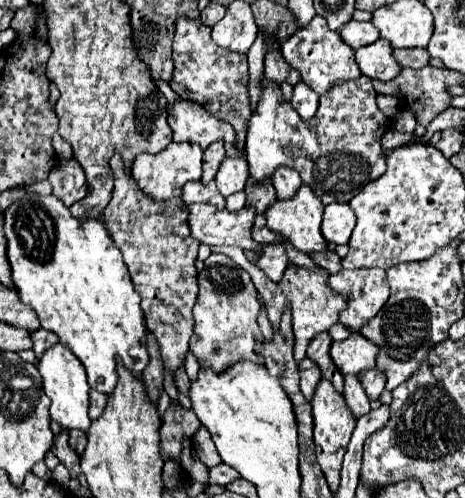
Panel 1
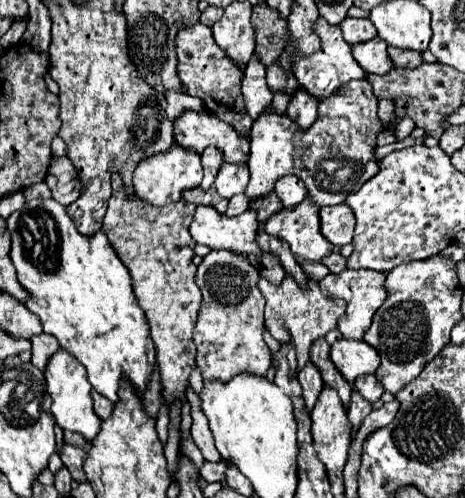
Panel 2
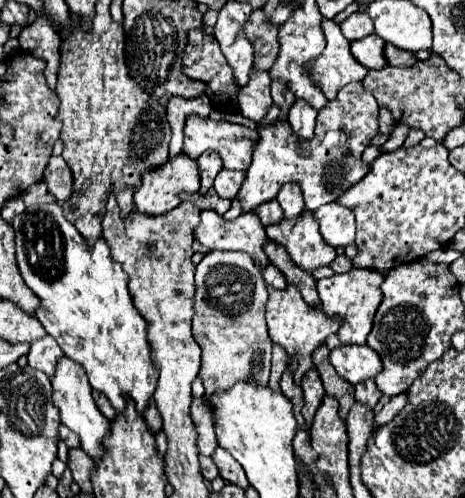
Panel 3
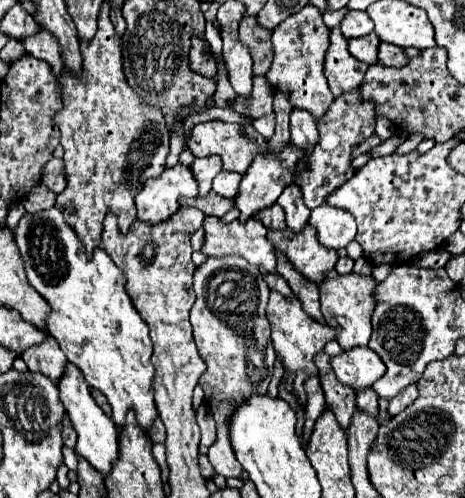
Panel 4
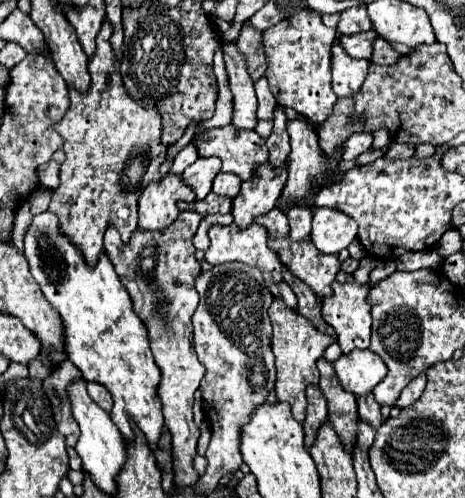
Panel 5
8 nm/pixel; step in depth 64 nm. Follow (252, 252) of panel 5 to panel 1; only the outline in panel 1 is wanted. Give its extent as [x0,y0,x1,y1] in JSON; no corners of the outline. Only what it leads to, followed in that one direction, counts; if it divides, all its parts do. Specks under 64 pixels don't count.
[190,204,260,252]

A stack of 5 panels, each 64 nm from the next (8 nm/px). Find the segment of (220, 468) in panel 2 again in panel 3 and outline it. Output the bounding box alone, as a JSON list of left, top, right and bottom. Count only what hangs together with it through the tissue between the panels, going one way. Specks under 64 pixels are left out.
[200,456,218,480]

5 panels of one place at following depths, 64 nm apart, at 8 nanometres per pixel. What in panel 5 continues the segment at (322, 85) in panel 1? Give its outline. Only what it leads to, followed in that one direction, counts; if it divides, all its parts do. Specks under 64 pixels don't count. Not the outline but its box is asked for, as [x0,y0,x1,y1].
[332,40,368,98]

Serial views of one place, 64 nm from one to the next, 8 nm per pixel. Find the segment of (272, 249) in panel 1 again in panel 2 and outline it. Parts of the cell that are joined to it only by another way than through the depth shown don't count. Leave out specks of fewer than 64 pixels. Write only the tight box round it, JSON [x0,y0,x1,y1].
[260,254,330,286]

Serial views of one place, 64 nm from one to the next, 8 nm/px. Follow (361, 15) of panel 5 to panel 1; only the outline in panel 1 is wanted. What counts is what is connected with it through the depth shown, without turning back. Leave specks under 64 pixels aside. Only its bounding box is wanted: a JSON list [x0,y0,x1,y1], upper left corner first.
[340,20,378,50]

